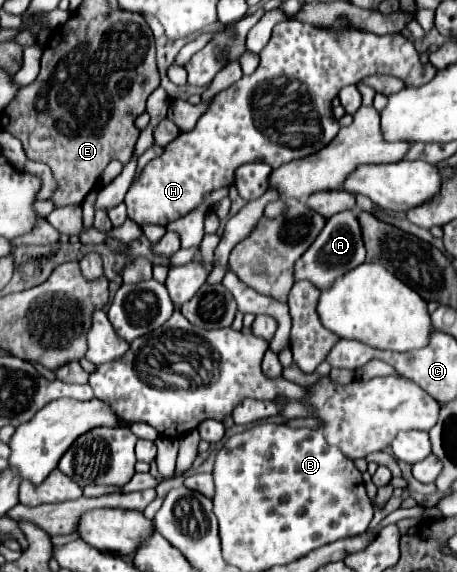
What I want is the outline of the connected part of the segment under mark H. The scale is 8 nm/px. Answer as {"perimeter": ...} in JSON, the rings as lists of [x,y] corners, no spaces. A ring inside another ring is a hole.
{"perimeter":[[[285,20],[273,28],[269,44],[261,50],[261,64],[251,76],[243,76],[231,88],[219,92],[213,98],[207,114],[203,114],[197,126],[189,132],[179,134],[171,144],[165,146],[163,154],[153,158],[141,174],[135,178],[133,186],[125,196],[127,216],[139,226],[161,224],[167,226],[189,214],[203,202],[203,194],[215,188],[233,186],[235,170],[247,162],[267,162],[271,168],[287,164],[297,158],[305,158],[315,150],[327,146],[339,132],[339,122],[333,118],[331,102],[343,86],[357,85],[363,78],[373,74],[391,74],[405,78],[407,86],[421,86],[435,76],[431,64],[421,64],[413,42],[401,34],[377,36],[371,32],[349,34],[345,42],[333,42],[325,30],[317,30],[313,24]]]}

